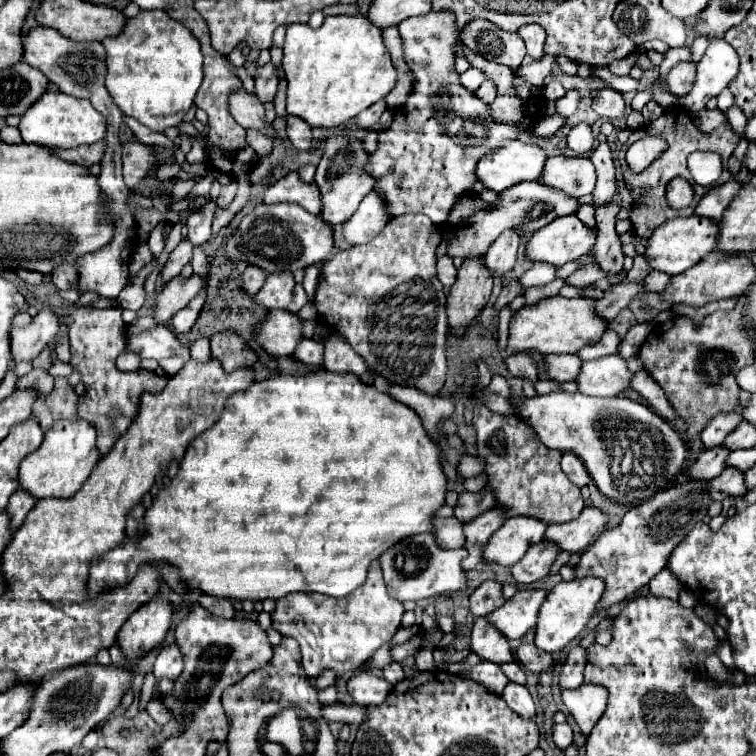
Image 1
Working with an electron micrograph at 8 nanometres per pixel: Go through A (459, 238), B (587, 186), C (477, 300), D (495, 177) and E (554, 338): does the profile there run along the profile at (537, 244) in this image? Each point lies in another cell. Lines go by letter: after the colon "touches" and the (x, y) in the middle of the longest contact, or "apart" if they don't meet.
A: touches (550, 222)
B: apart
C: apart
D: apart
E: apart

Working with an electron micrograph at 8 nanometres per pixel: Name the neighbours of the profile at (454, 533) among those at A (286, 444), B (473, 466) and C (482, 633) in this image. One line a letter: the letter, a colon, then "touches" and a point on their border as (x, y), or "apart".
A: touches (432, 524)
B: apart
C: apart

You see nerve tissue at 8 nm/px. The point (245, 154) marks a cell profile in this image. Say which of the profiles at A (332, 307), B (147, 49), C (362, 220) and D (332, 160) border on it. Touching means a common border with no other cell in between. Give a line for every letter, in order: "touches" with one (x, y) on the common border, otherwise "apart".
A: apart
B: touches (201, 54)
C: apart
D: apart

